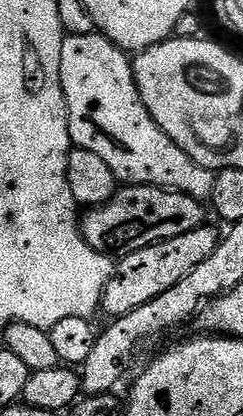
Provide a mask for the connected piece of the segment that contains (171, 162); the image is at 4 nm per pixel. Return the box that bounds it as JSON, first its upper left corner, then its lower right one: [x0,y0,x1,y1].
[60,32,215,203]

